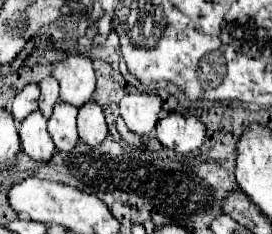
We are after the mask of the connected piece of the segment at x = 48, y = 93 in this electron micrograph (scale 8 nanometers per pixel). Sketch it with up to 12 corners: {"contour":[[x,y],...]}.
{"contour":[[53,76],[41,80],[39,110],[51,116],[59,86]]}

